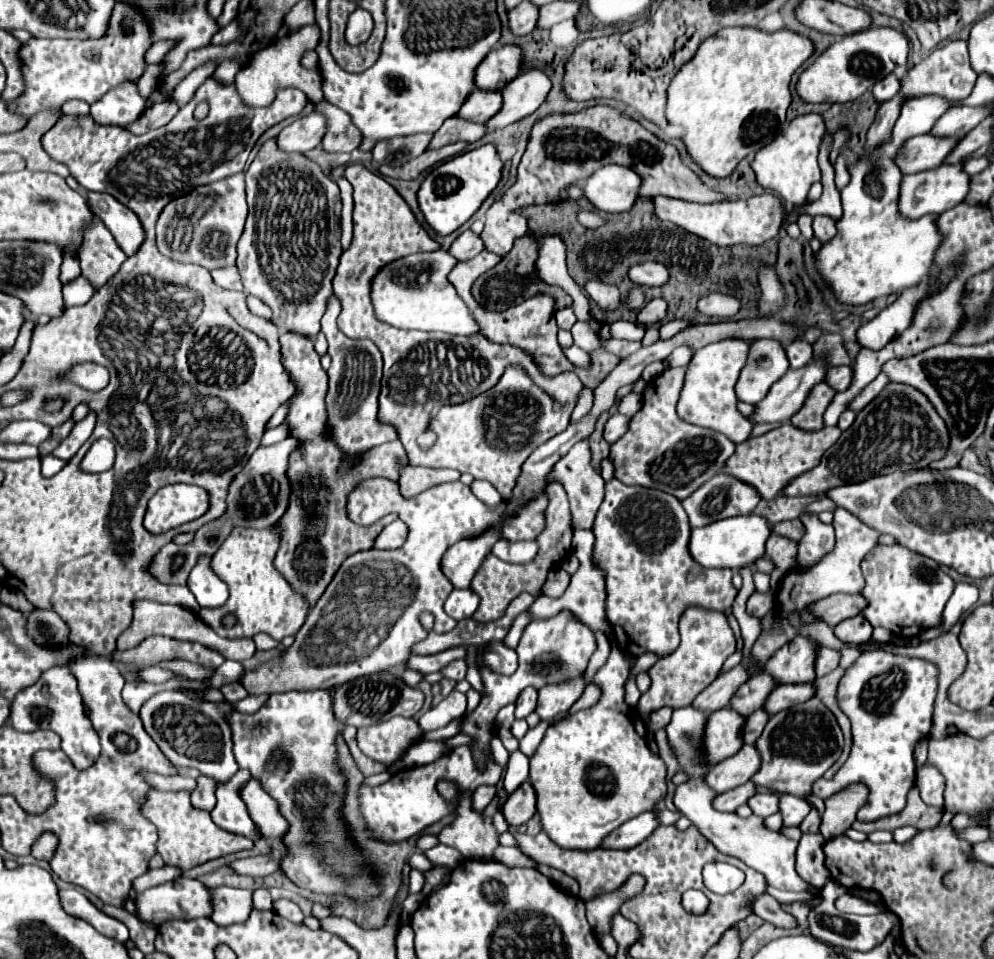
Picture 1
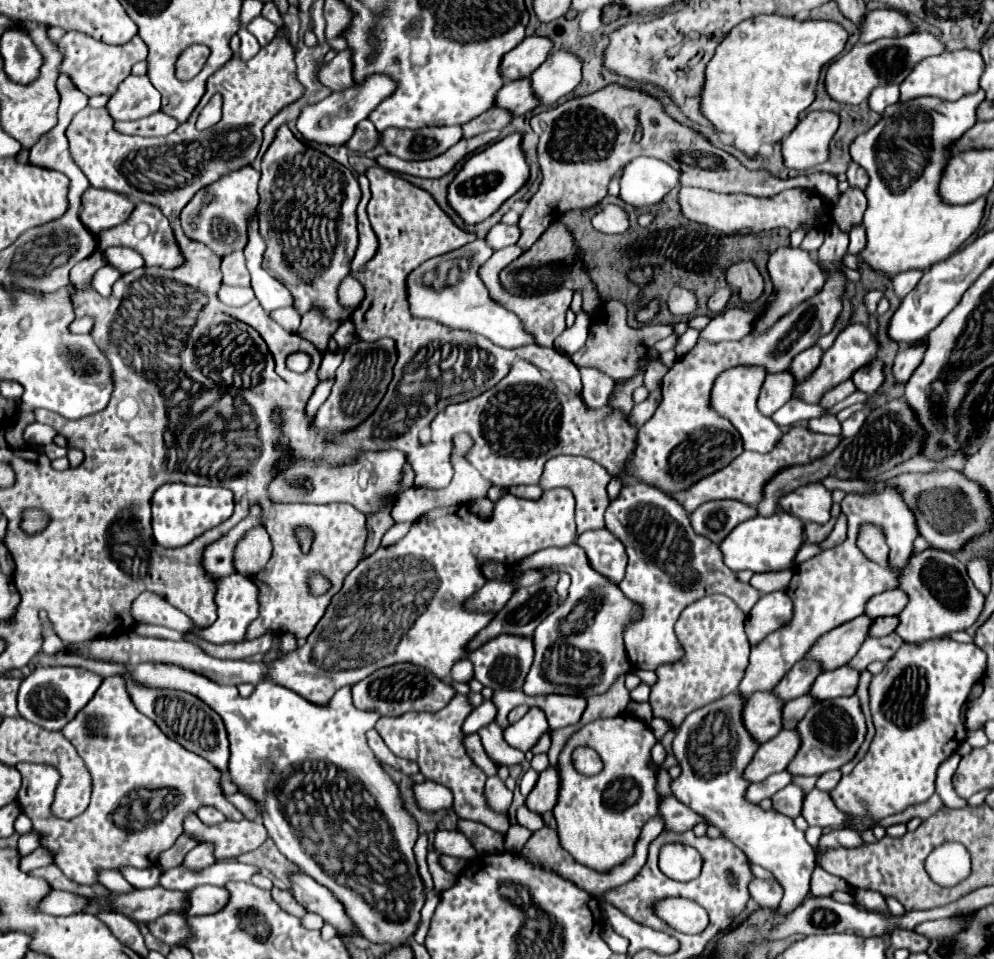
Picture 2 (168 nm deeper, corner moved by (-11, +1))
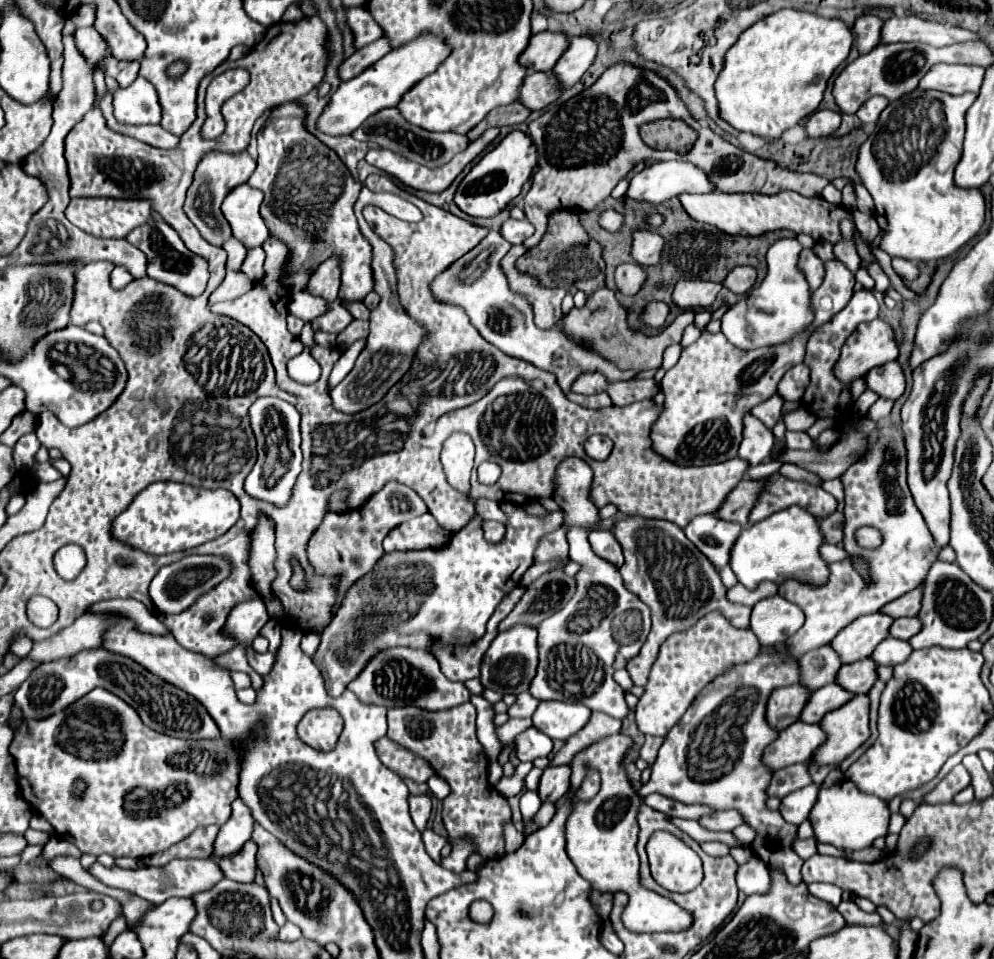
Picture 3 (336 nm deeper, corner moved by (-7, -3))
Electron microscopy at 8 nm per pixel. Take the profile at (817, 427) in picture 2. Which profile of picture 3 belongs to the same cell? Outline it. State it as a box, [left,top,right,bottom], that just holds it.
[784,432,816,450]

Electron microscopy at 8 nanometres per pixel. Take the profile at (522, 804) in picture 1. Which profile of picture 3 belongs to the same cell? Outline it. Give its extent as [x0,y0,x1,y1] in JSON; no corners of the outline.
[538,766,570,804]

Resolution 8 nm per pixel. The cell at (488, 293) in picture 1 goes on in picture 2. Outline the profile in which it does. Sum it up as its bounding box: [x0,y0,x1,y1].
[500,220,600,314]

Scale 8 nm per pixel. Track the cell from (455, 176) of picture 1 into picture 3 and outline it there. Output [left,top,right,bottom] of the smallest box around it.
[454,130,536,218]

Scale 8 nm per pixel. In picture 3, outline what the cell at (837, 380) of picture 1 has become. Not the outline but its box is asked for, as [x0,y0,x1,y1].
[864,362,904,400]

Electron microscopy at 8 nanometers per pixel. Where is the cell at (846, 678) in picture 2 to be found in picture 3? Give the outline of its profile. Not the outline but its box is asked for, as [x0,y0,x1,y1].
[836,658,876,694]

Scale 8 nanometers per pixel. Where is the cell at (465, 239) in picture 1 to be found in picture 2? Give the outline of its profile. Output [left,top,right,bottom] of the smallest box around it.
[486,224,520,250]

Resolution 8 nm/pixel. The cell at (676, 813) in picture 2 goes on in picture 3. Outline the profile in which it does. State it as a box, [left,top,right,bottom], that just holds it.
[698,810,742,832]

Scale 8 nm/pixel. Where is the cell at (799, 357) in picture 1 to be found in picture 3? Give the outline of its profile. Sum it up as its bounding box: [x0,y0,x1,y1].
[778,364,810,400]

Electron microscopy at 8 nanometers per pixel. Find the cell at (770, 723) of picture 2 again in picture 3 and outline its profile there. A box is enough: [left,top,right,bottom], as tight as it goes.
[766,684,810,732]

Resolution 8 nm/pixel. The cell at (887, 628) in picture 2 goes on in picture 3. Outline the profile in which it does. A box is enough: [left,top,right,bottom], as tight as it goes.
[888,618,920,640]

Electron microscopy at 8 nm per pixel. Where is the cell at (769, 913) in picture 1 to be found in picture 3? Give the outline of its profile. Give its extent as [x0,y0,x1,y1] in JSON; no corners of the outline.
[736,856,770,896]

